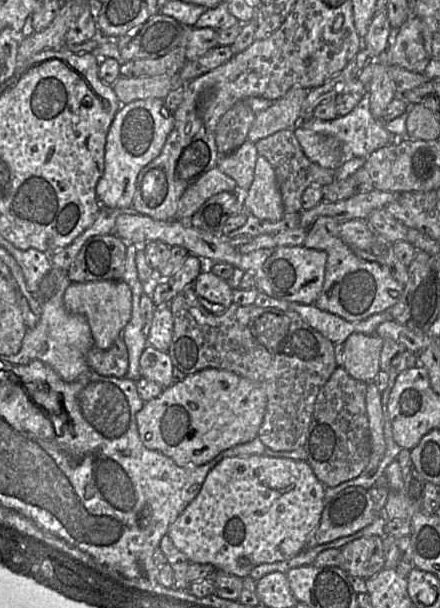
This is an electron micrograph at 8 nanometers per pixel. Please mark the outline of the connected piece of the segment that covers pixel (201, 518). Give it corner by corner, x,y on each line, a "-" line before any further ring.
265,455
227,457
216,464
207,474
201,491
170,525
167,535
169,535
174,545
187,557
190,563
211,564
217,571
245,578
260,564
289,560
306,548
310,535
317,528
321,519
325,506
325,490
326,486
318,480
307,461

